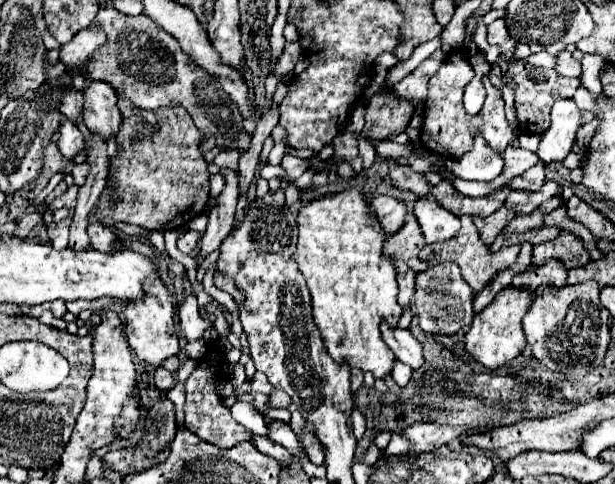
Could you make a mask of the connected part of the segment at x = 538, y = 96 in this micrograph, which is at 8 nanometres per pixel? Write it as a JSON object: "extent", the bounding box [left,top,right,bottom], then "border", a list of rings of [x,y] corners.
{"extent":[502,59,580,135],"border":[[[518,59],[508,65],[506,73],[502,75],[502,81],[516,85],[514,107],[516,107],[516,113],[518,113],[520,131],[522,133],[536,133],[536,135],[540,135],[540,133],[544,133],[548,129],[550,109],[552,109],[554,101],[573,97],[580,86],[578,79],[561,76],[554,69],[546,69],[546,67],[526,65],[524,69],[518,71]]]}

